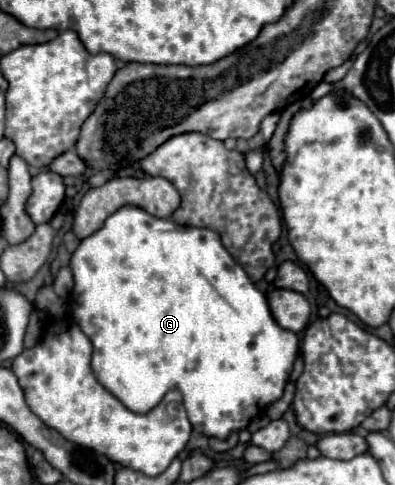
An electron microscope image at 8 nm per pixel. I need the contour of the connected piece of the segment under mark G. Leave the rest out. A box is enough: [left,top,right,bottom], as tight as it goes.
[68,205,298,439]

